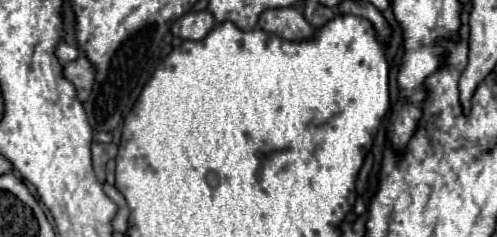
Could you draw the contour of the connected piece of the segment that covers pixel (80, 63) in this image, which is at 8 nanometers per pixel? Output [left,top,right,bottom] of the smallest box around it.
[63,57,93,101]

